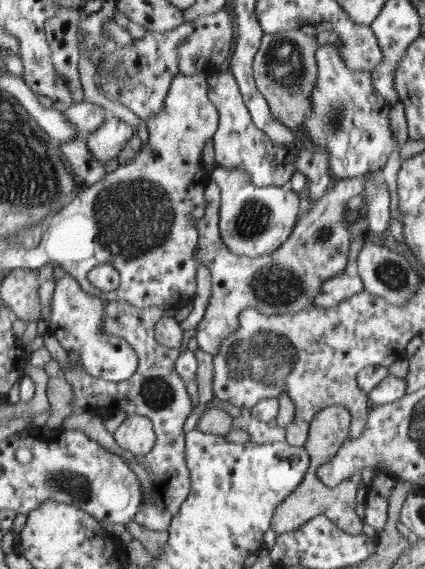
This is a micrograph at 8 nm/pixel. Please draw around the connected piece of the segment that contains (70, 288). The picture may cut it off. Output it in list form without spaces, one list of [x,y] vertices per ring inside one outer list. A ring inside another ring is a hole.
[[[68,273],[55,279],[55,288],[50,298],[52,316],[50,326],[44,333],[54,335],[66,351],[74,351],[81,355],[82,367],[95,379],[107,382],[120,382],[132,377],[138,368],[138,356],[132,346],[116,334],[106,334],[105,314],[109,308],[108,300],[86,294],[76,278]]]

